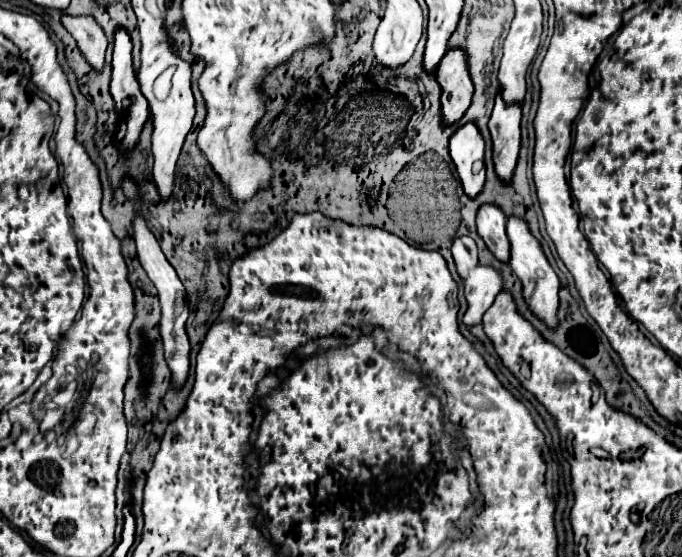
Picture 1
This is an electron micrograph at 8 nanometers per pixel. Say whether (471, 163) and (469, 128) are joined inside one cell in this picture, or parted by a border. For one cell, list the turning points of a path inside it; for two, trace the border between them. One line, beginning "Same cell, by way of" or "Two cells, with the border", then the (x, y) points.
Same cell, by way of (466, 147)

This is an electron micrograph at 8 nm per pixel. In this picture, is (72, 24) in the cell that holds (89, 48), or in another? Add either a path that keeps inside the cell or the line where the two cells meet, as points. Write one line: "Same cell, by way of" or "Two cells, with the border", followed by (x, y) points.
Same cell, by way of (82, 34)

